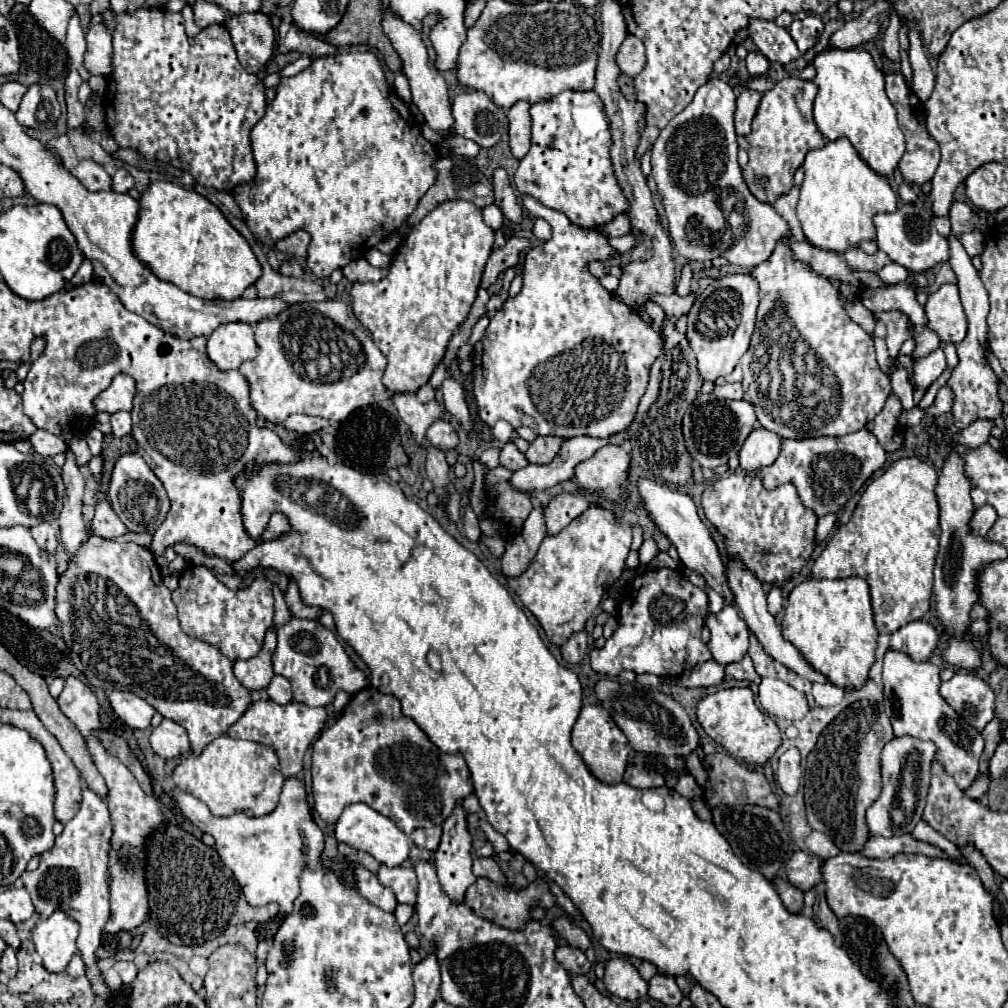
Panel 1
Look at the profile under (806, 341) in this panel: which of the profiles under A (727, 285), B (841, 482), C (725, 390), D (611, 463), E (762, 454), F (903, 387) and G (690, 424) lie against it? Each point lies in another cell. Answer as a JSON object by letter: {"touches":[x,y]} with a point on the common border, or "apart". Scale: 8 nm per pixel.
{"A":{"touches":[756,315]},"B":{"touches":[825,436]},"C":{"touches":[742,390]},"D":"apart","E":{"touches":[773,431]},"F":{"touches":[890,384]},"G":{"touches":[751,405]}}

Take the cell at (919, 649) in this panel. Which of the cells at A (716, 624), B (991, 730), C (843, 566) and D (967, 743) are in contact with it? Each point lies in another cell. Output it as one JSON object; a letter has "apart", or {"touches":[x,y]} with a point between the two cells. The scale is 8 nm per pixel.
{"A":"apart","B":"apart","C":{"touches":[906,623]},"D":{"touches":[907,656]}}

